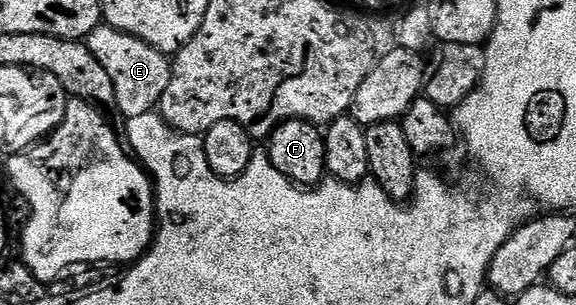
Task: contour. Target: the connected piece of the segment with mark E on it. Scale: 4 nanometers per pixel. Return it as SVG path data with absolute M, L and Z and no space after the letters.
M105 24L97 26L84 40L85 46L96 56L96 60L108 72L114 85L118 107L123 119L151 113L161 103L170 79L171 59L152 48L144 40Z

